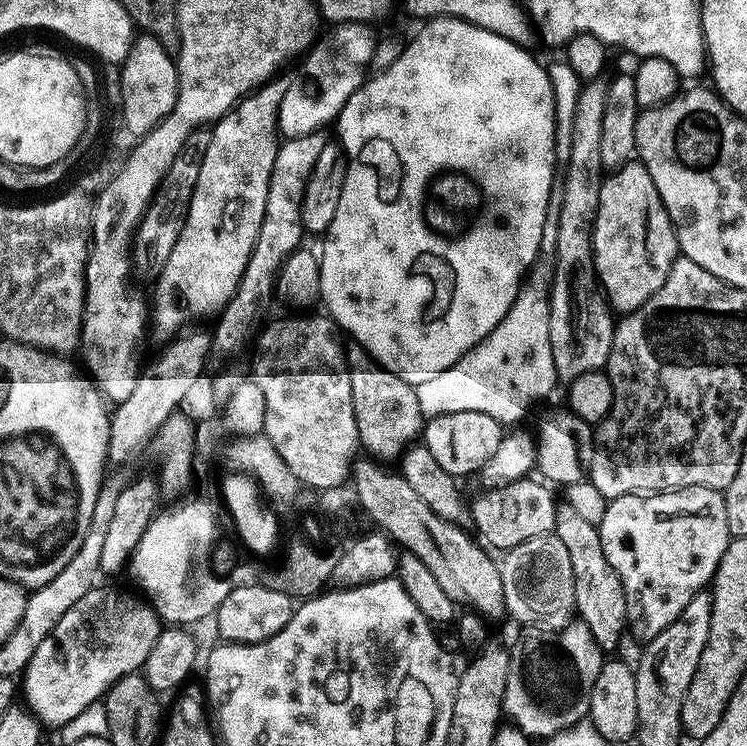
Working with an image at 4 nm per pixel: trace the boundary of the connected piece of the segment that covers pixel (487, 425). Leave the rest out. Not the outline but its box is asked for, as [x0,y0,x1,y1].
[422,410,505,478]

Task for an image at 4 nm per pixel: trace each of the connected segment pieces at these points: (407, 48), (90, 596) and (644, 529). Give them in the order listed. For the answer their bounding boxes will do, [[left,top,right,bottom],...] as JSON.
[[318,18,558,386],[22,587,162,730],[598,486,730,642]]

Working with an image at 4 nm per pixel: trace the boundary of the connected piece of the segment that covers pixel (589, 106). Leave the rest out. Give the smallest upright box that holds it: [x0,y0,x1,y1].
[556,79,617,382]

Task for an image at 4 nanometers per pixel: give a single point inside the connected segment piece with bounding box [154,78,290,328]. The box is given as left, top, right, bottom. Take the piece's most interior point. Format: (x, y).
(220, 230)

